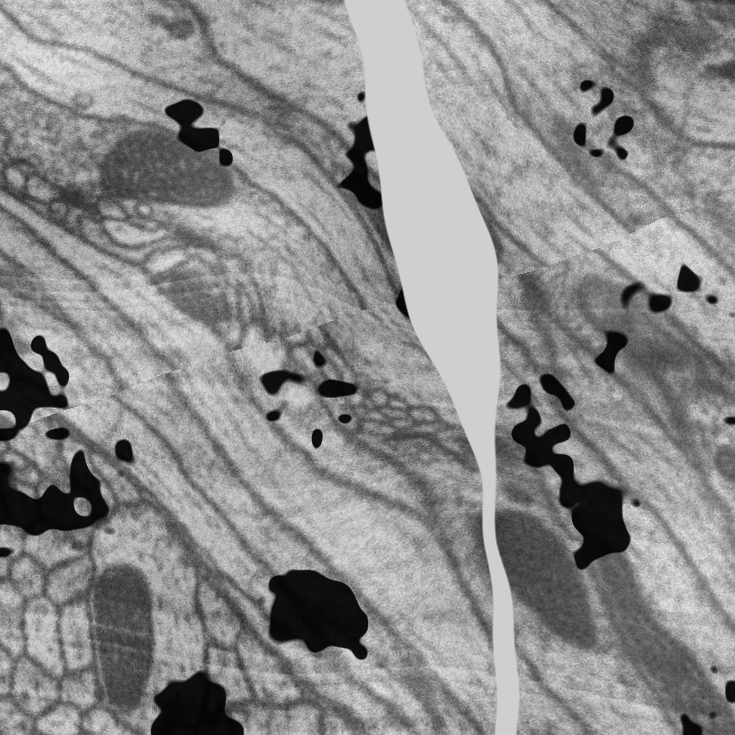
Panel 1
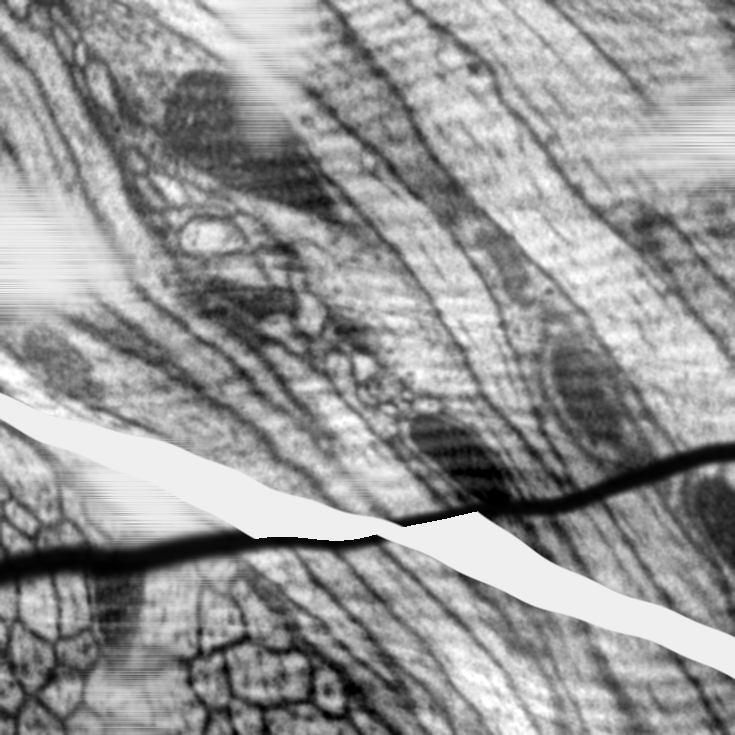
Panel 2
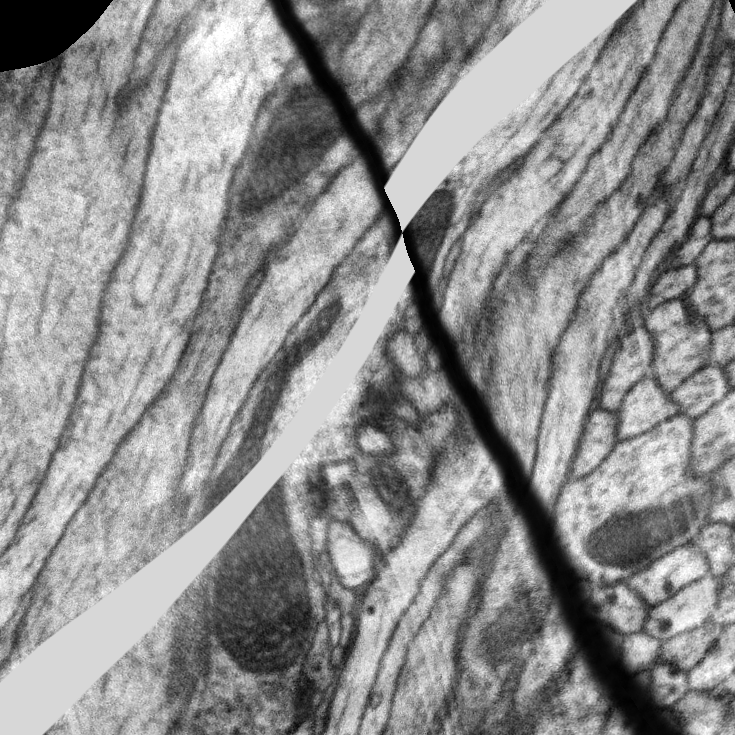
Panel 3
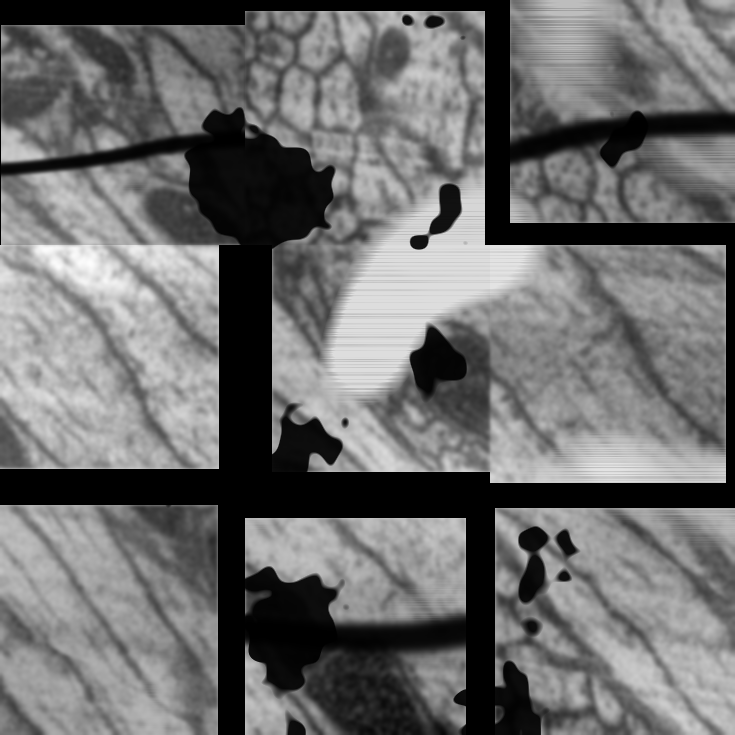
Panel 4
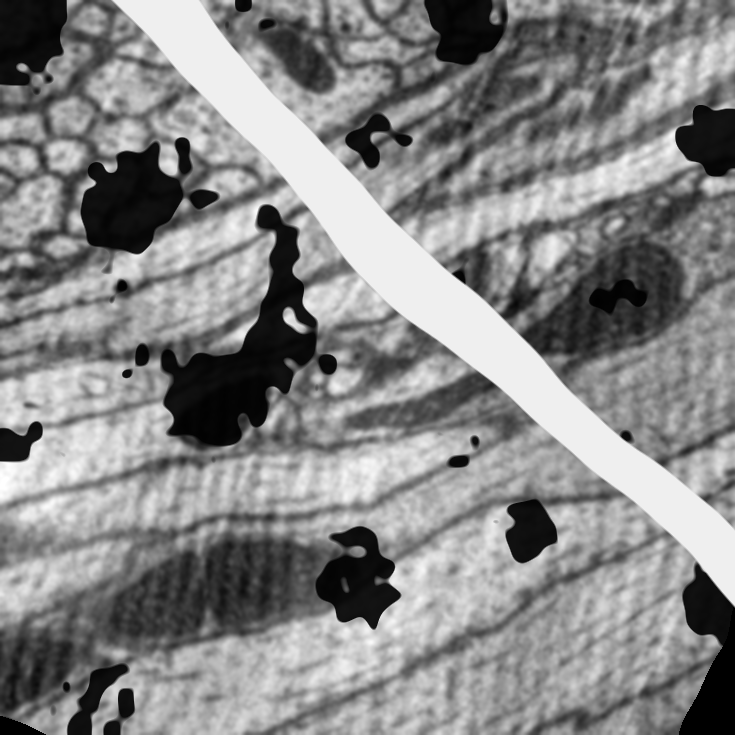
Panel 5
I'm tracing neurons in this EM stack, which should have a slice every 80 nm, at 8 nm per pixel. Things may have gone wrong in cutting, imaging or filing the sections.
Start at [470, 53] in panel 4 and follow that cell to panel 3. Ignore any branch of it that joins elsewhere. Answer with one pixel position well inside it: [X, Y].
[596, 442]

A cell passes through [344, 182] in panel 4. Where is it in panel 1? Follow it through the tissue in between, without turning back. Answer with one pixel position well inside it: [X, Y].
[64, 722]

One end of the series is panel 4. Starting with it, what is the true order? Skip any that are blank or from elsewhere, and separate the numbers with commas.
4, 5, 3, 2, 1

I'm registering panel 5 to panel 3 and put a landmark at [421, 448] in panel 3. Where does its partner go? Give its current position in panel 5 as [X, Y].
[385, 322]

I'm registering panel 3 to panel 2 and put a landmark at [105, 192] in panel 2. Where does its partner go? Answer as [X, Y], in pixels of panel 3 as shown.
[365, 665]

